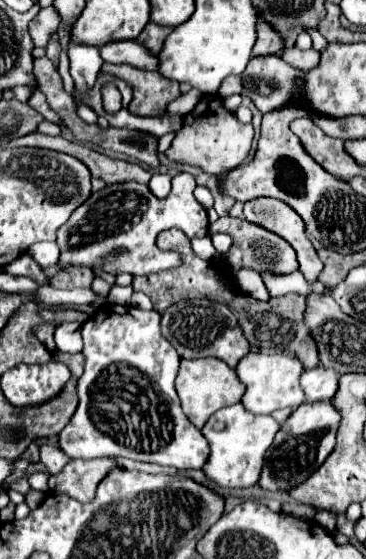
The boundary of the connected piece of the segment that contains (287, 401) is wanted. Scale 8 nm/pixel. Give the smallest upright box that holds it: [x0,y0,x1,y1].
[237,352,305,414]

